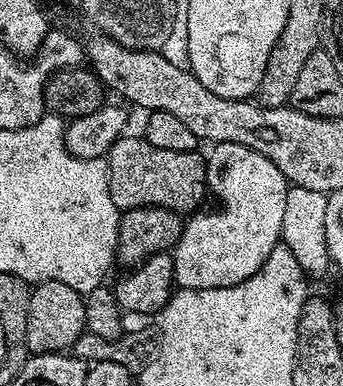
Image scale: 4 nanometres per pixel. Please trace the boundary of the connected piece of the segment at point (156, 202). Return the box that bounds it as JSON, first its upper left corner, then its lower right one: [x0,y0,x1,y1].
[108,134,207,214]

